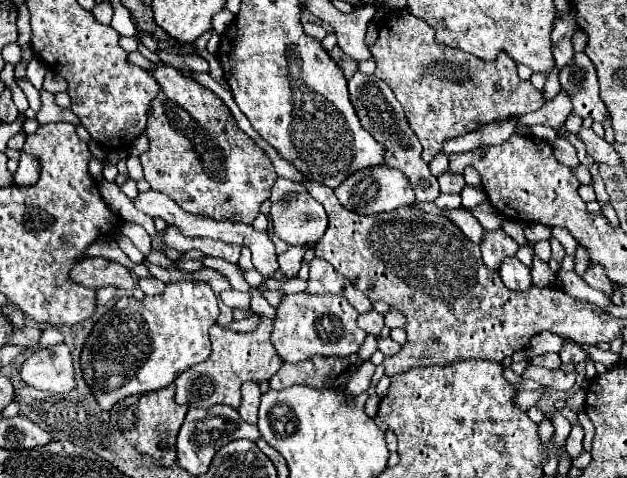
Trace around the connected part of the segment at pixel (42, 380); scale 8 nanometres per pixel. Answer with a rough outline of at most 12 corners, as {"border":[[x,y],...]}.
{"border":[[64,343],[32,353],[20,365],[26,385],[68,393],[72,355]]}

